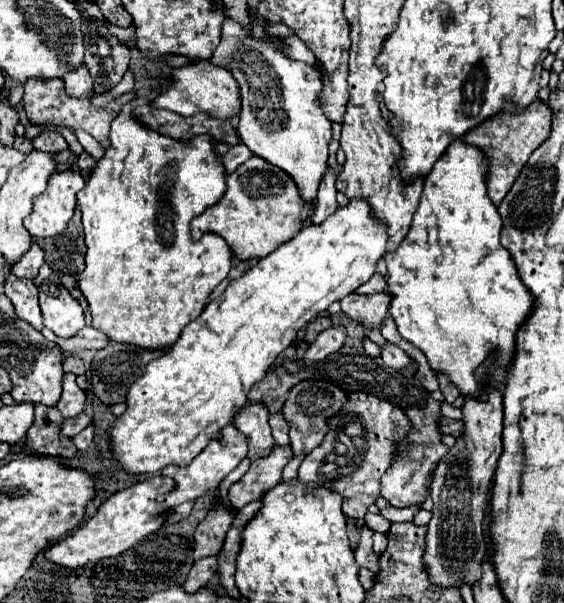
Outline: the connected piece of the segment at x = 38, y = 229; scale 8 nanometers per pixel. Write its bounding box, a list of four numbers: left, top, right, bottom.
[24,168,84,238]

